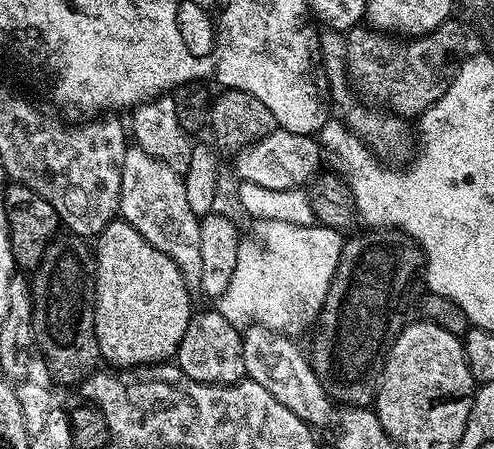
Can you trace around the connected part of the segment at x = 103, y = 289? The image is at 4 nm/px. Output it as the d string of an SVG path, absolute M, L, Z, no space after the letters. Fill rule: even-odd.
M116 221L108 225L93 243L95 260L95 332L99 357L104 364L115 369L134 369L159 365L162 359L174 360L179 353L181 337L189 329L193 314L191 295L181 269L161 249L153 249L133 225Z

